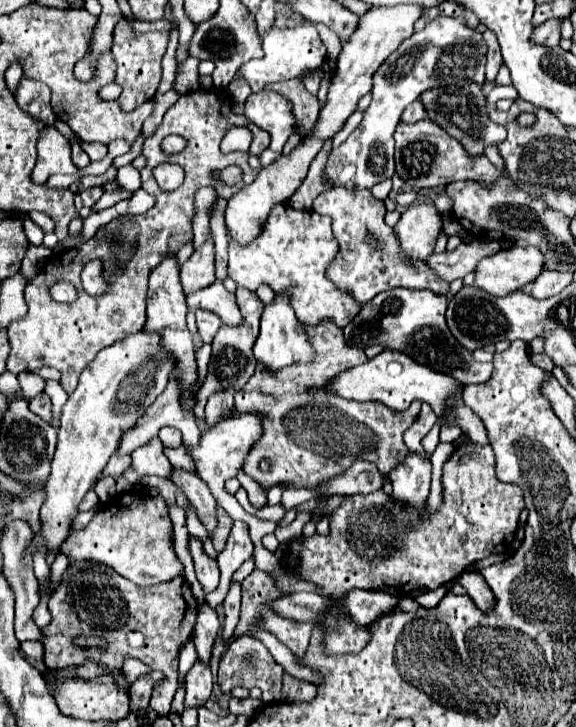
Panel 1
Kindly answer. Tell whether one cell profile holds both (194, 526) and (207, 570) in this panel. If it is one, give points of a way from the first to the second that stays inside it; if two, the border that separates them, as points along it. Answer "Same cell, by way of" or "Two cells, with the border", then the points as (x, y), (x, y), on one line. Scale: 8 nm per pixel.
Two cells, with the border (191, 538), (198, 539), (202, 543), (202, 548), (204, 549), (206, 555), (208, 555), (211, 559), (216, 560)

